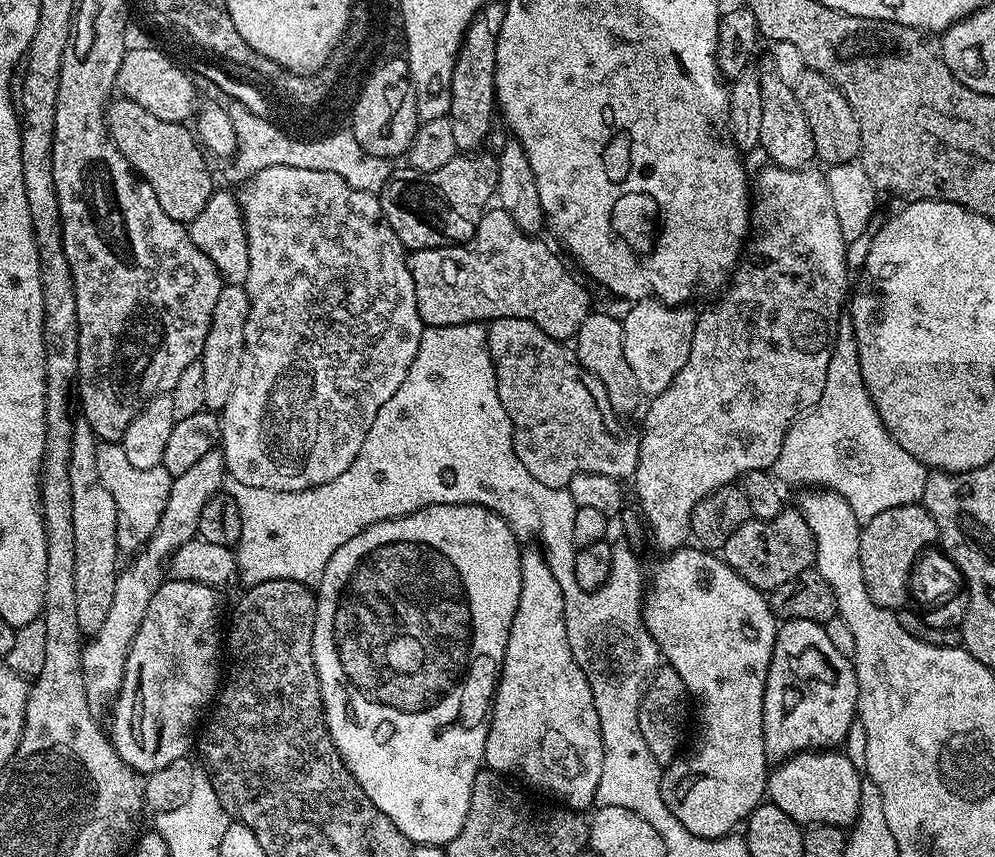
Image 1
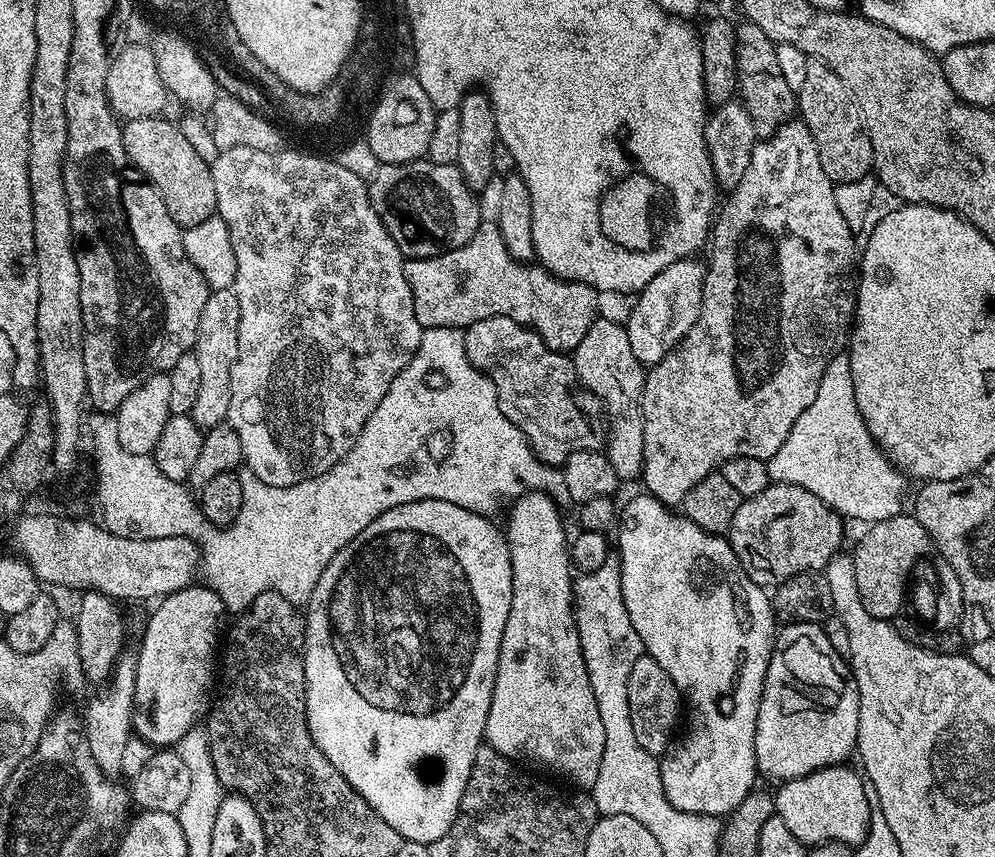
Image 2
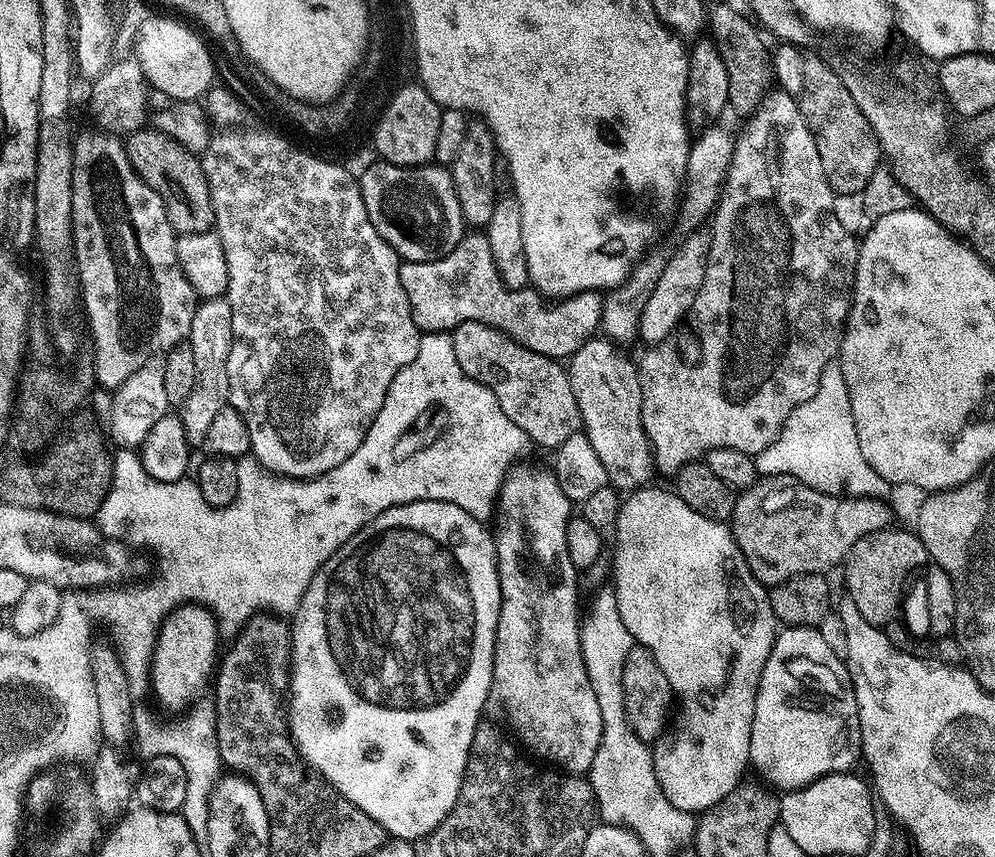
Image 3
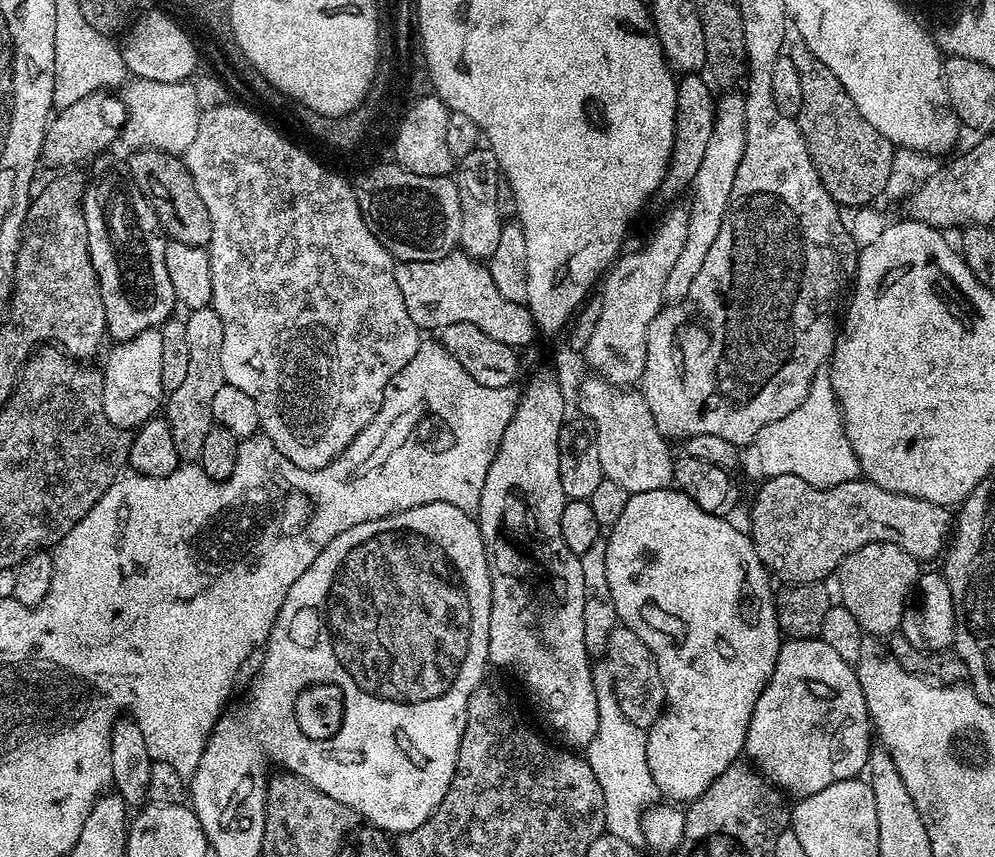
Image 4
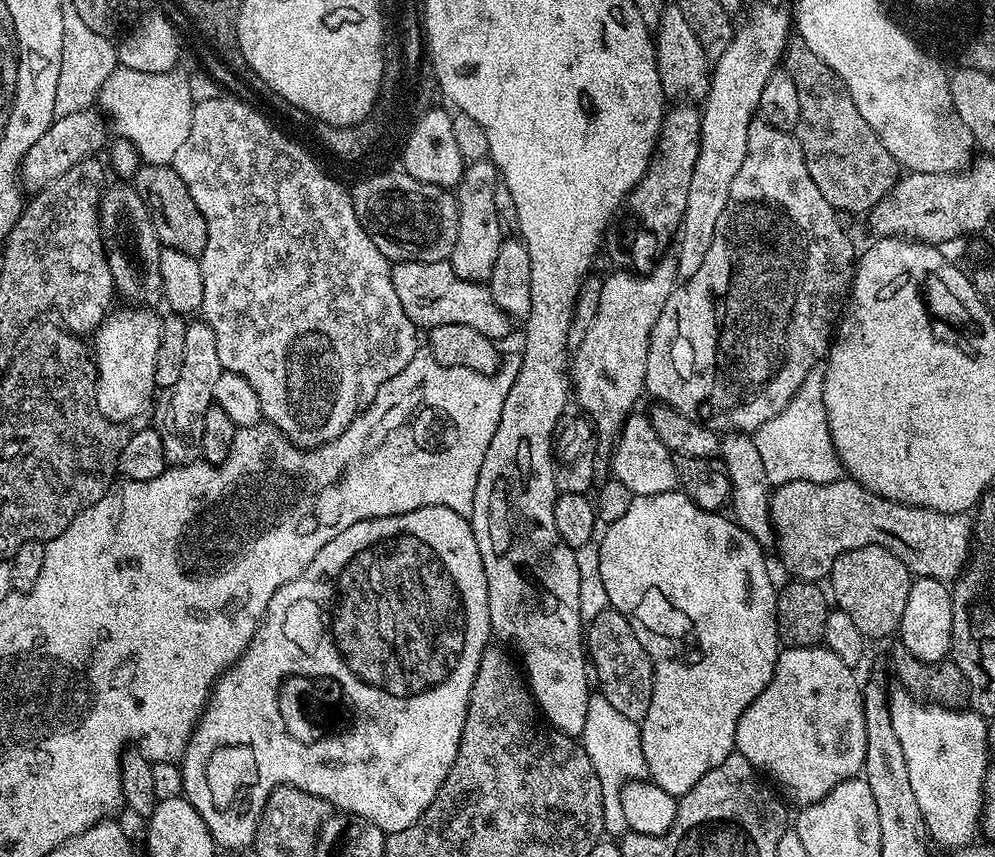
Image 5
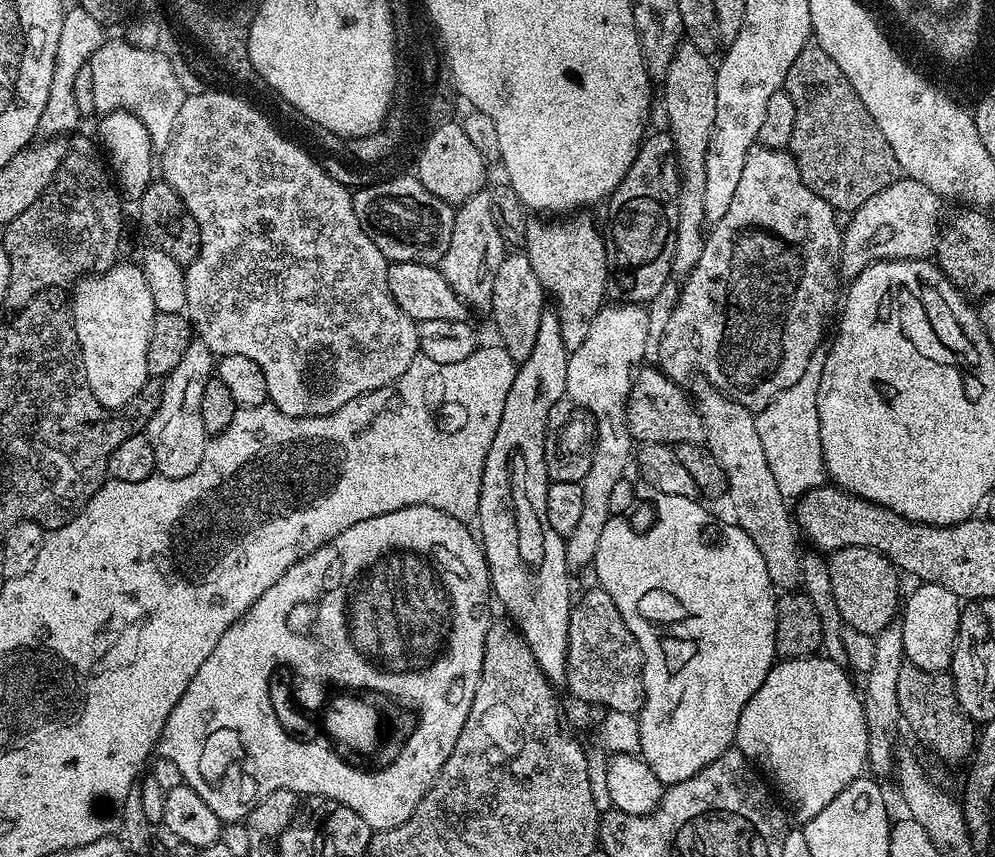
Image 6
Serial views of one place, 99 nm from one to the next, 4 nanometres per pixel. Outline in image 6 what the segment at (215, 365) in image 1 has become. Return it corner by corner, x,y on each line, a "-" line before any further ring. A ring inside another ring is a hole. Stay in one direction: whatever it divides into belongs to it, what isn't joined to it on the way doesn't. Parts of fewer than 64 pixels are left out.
194,338
190,346
186,346
186,355
163,381
160,404
146,429
150,446
154,446
154,462
159,475
186,478
186,474
194,474
194,470
198,470
198,462
202,462
202,454
210,439
202,426
202,390
206,390
213,376
212,351
199,338

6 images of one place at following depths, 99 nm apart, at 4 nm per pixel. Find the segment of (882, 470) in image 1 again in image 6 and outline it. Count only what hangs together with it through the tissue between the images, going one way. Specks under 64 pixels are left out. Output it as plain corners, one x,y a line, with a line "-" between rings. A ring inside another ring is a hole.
817,350
810,362
806,362
802,378
798,378
790,390
782,390
782,394
755,413
758,439
762,441
762,450
766,454
766,466
770,466
770,474
774,474
778,494
782,494
788,502
799,501
810,490
823,488
826,484
822,438
818,430
818,382
822,382
827,357
827,351

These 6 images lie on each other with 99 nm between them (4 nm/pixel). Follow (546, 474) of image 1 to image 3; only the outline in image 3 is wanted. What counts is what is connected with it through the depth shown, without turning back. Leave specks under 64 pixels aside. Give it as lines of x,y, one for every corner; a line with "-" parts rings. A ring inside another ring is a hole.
477,320
462,322
458,327
452,329
450,335
454,355
458,357
458,366
462,366
462,370
466,370
466,374
470,378
474,378
474,382
489,388
494,394
494,398
498,398
506,418
510,418
510,422
514,422
514,426
523,430
529,441
534,440
542,447
554,450
558,446
562,446
562,442
566,442
566,438
570,438
570,434
581,431
578,402
574,398
574,390
570,390
565,365
559,359
538,354
534,350
522,346
506,333

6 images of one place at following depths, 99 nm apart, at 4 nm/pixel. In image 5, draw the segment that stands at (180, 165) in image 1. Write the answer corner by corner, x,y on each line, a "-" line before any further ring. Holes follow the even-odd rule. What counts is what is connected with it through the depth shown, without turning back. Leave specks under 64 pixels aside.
141,163
136,169
134,187
148,208
161,245
174,250
182,250
182,254
200,257
206,250
206,218
202,218
202,210
198,210
194,198
190,198
190,190
186,182
178,178
171,163
164,165

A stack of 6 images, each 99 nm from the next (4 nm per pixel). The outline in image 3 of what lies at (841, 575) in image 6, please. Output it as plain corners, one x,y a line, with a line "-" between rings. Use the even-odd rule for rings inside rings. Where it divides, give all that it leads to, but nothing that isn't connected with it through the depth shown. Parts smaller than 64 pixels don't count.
889,526
858,538
842,561
847,599
858,606
858,614
862,614
866,622
877,626
888,624
901,615
900,599
904,596
908,572
923,569
929,563
926,546
915,531
896,527

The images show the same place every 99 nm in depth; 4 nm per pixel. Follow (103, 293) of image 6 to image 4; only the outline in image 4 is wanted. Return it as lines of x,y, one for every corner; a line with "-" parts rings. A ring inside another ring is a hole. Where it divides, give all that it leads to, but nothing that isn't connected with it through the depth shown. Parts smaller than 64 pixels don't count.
151,328
142,334
138,334
133,340
122,340
111,345
113,348
109,350
108,357
104,360
104,376
102,372
102,406
106,418
110,418
110,422
117,430
135,430
141,424
153,419
157,415
156,412
161,411
162,400
159,396
165,395
162,386
162,334
159,328

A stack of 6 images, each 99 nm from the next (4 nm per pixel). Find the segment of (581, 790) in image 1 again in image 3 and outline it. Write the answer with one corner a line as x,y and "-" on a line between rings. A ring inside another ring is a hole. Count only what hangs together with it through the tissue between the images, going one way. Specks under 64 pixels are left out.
517,463
504,477
500,494
494,501
494,520
497,520
496,528
494,527
494,539
496,541
496,569
500,583
500,613
498,614
496,641
494,642
491,695
495,699
496,696
500,699
500,704
504,707
504,712
508,715
513,730
520,735
521,741
519,740
519,743
533,757
541,756
541,758
536,758
565,772
584,774
592,767
594,754
598,754
598,742
602,742
602,714
598,710
598,698
594,698
594,686
590,686
590,674
586,674
586,662
582,658
582,646
580,645
582,608
580,612
580,588
576,585
578,569
574,566
574,562
570,562
570,550
566,550
566,526
573,515
574,504
573,501
566,498
566,494
562,494
562,486
558,486
556,473
552,471
551,467
539,468
536,464
522,463

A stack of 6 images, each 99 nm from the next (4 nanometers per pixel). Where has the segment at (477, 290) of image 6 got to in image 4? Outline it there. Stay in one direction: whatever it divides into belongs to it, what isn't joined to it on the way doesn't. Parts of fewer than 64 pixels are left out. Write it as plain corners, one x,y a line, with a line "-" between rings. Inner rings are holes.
481,146
470,154
459,157
458,167
454,172
454,179
458,186
458,198
462,206
462,230
458,248
465,257
472,259
473,256
480,262
486,262
498,246
498,237
504,229
497,205
497,187
500,177
502,173
498,158
487,146

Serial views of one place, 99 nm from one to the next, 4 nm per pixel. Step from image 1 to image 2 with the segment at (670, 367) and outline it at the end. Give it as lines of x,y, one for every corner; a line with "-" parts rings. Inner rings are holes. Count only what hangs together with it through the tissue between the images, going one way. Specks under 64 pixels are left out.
689,258
679,260
666,270
654,274
650,282
635,297
636,305
626,319
630,350
634,350
634,358
645,366
662,362
670,350
679,346
682,337
698,322
698,314
702,310
702,290
704,289
704,273
706,264
703,259

